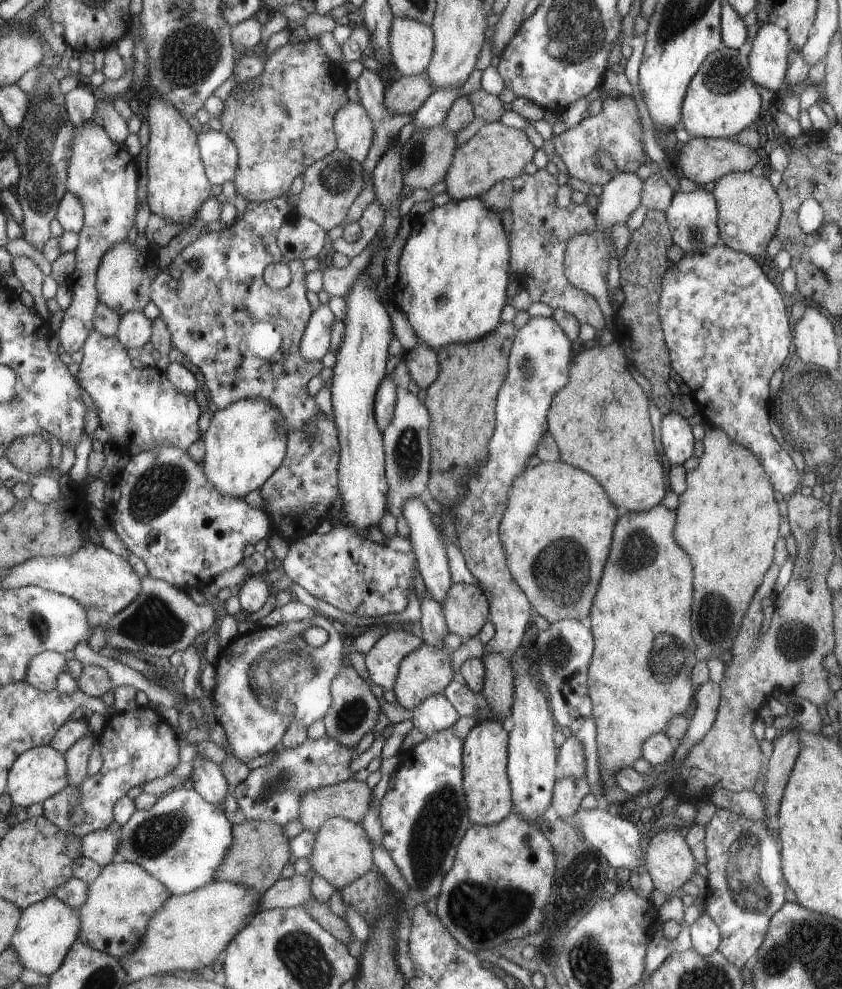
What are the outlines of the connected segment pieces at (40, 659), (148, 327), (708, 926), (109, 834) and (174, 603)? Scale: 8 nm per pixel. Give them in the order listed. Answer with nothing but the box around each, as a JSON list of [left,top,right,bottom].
[[26,651,69,691],[117,310,154,350],[686,912,720,955],[82,829,120,867],[106,563,250,661]]

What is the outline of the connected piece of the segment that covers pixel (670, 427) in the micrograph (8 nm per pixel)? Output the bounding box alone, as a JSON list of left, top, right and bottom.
[660,413,693,465]

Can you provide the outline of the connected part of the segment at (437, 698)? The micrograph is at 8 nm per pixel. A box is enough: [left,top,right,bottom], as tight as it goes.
[410,693,459,737]

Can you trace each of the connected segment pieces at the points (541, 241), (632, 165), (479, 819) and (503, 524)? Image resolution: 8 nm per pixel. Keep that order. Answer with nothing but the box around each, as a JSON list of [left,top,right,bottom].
[[508,169,605,330],[550,95,643,187],[463,719,513,825],[498,461,620,623]]

